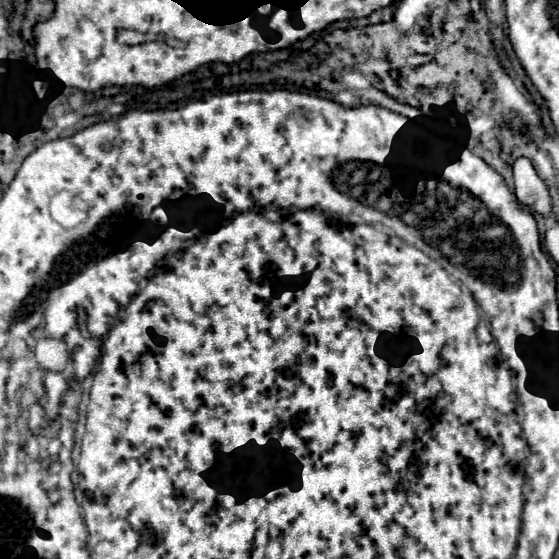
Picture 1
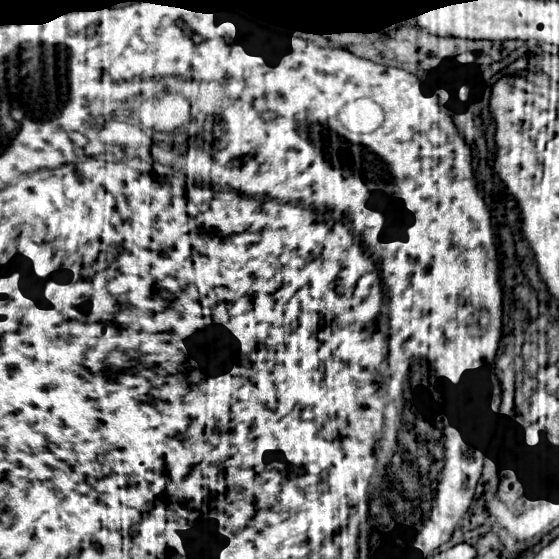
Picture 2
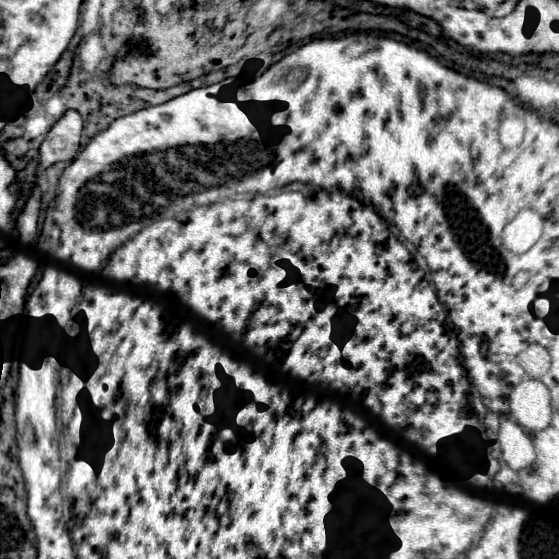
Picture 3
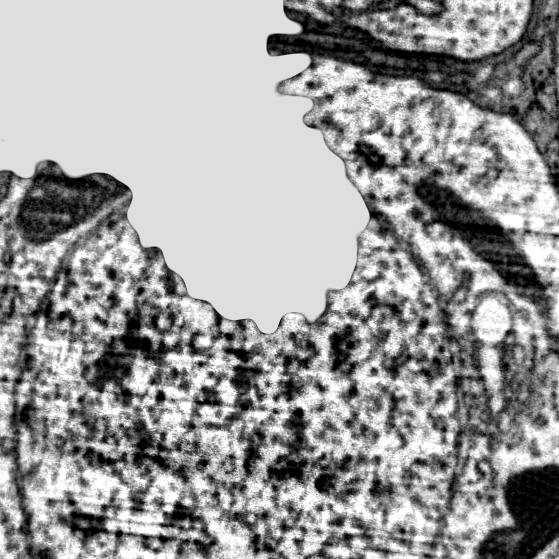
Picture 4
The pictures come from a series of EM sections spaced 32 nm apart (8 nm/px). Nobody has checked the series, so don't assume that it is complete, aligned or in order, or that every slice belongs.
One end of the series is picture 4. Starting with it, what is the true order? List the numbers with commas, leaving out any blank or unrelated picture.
4, 1, 2, 3

